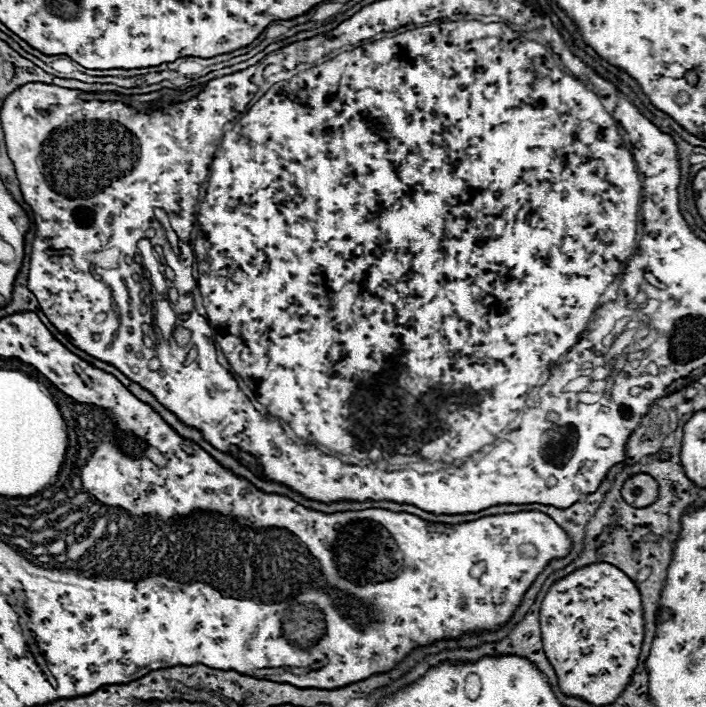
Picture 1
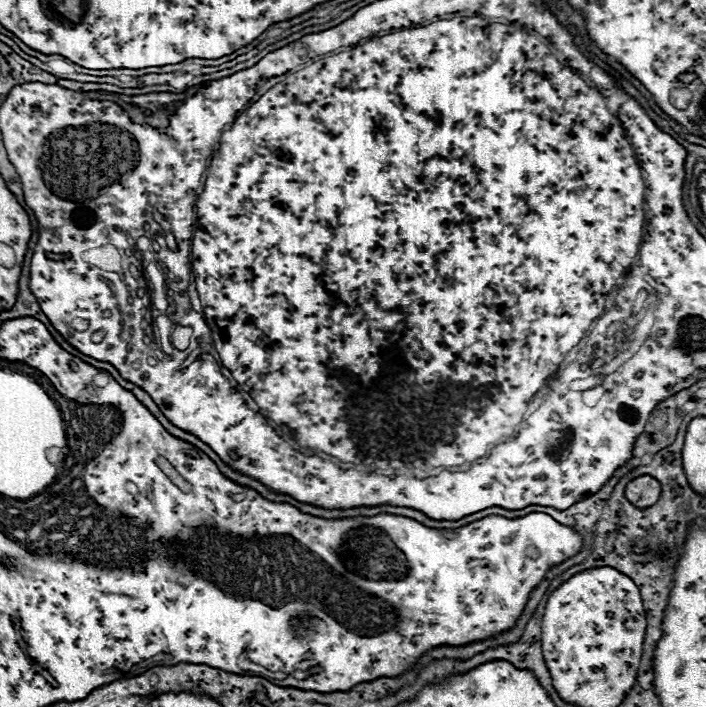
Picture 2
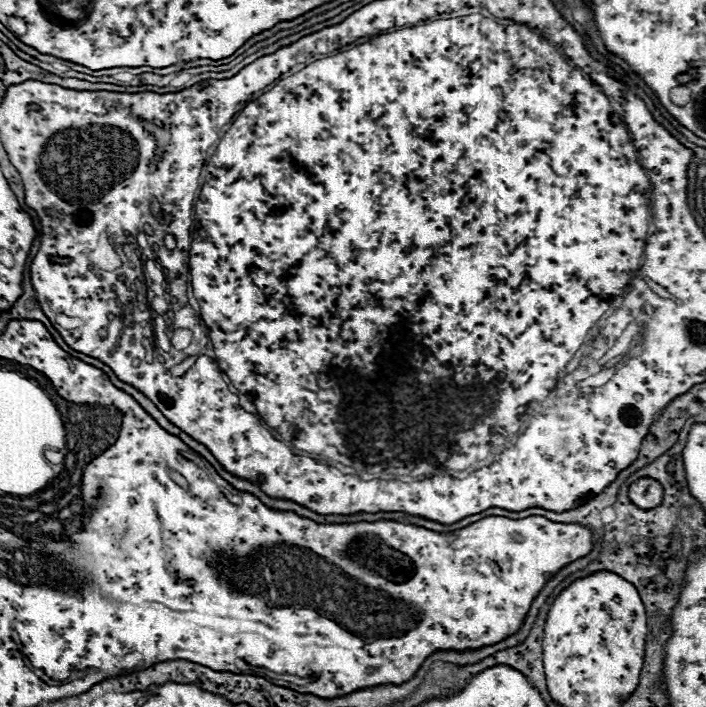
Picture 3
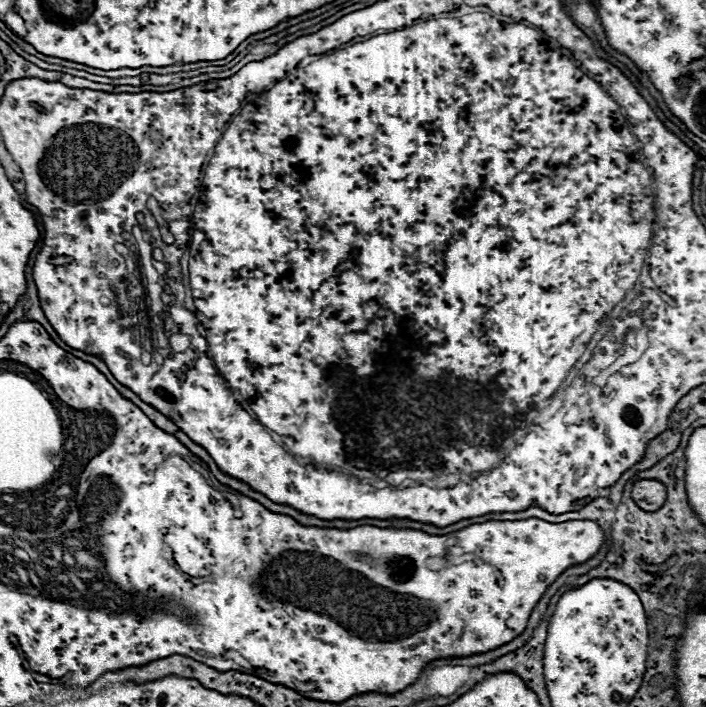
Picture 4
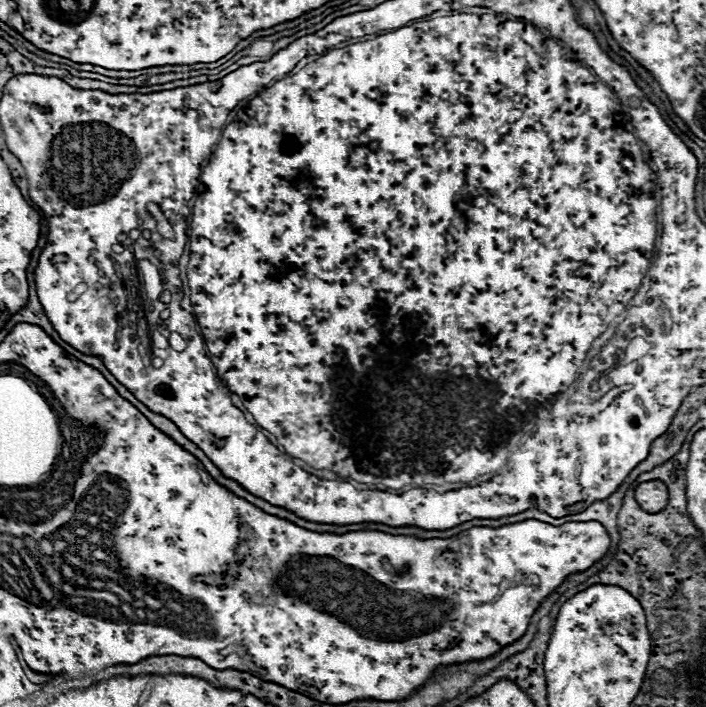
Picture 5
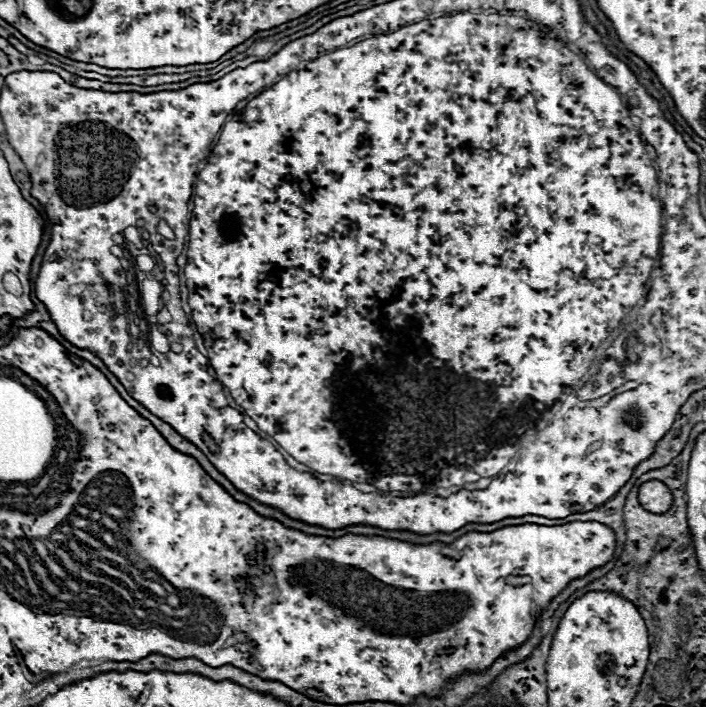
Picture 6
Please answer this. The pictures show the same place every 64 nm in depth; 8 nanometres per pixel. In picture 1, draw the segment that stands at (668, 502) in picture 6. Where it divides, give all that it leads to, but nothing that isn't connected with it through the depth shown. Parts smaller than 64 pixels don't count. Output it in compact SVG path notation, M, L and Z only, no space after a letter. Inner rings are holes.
M634 474L622 486L622 498L634 508L650 506L656 500L656 496L658 496L658 484L648 474Z

